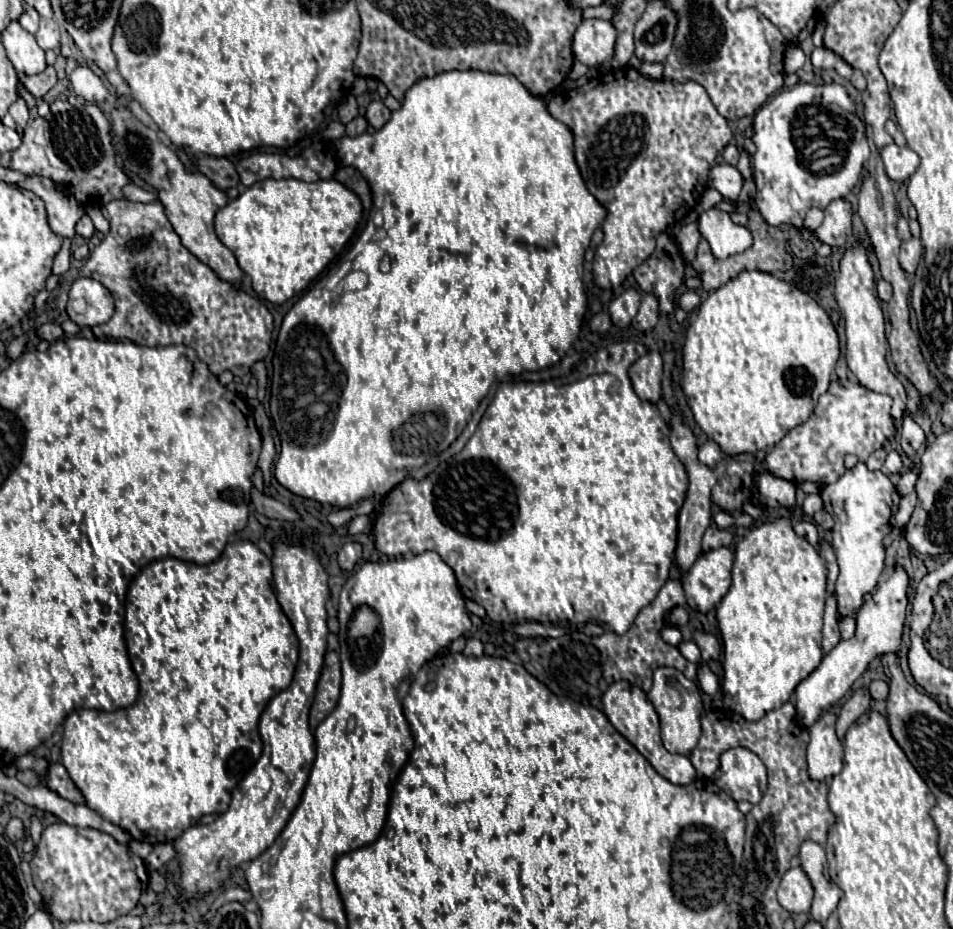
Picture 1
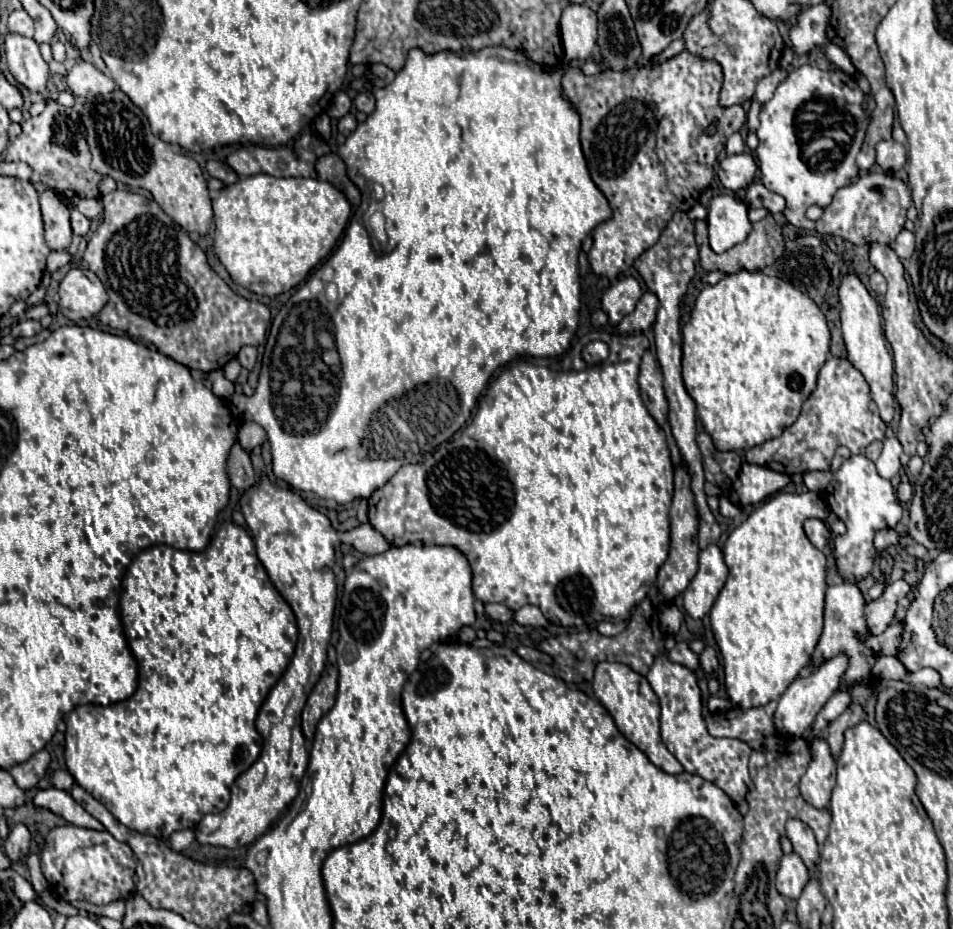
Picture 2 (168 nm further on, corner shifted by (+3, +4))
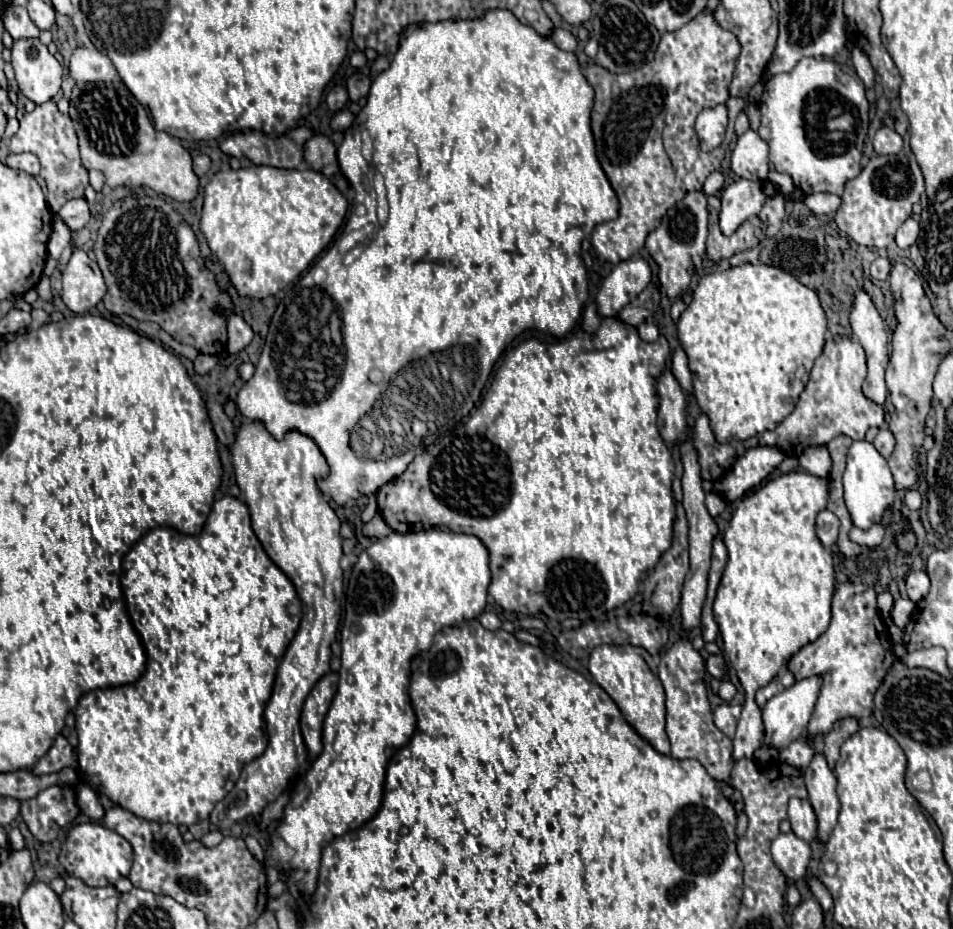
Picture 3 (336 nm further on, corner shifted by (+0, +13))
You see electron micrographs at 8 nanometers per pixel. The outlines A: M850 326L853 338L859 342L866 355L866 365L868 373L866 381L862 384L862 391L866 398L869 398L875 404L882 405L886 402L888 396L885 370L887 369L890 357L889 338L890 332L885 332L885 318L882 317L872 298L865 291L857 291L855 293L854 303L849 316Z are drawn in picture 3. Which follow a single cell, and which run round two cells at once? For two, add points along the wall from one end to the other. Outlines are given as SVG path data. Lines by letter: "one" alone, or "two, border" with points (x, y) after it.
A: one

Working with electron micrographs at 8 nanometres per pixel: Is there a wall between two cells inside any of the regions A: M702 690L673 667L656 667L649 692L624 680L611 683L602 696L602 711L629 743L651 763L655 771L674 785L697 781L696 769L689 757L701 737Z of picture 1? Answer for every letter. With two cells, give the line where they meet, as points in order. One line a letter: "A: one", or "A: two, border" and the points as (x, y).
A: two, border (646, 692), (647, 698), (658, 716), (662, 744), (671, 753), (682, 754), (688, 757)

